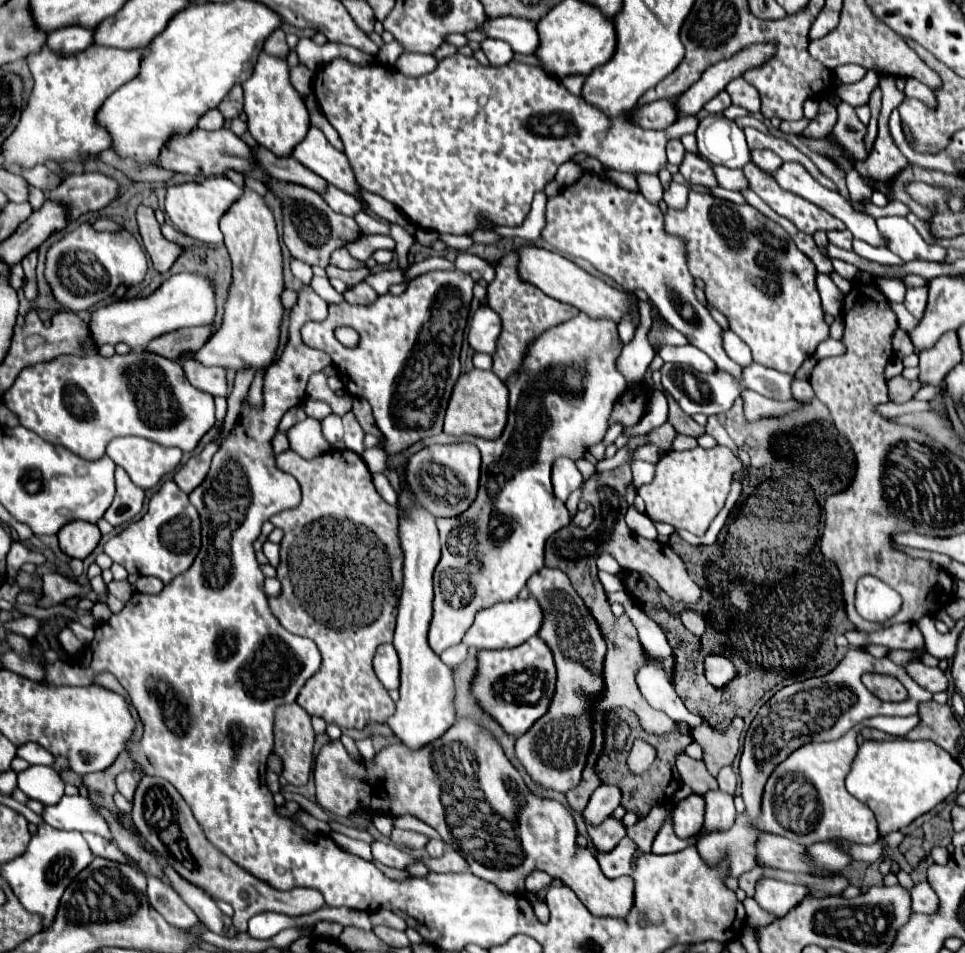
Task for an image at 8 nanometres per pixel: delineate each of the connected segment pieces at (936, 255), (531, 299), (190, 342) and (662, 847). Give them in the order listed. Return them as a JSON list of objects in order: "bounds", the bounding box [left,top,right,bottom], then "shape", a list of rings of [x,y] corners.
[{"bounds":[878,217,946,261],"shape":[[[882,217],[878,221],[882,235],[888,239],[888,249],[896,253],[902,261],[938,261],[946,259],[946,249],[940,245],[930,245],[922,239],[914,225],[906,217]]]},{"bounds":[488,251,578,381],"shape":[[[508,251],[498,263],[496,263],[496,279],[488,285],[488,305],[500,315],[502,319],[502,335],[498,337],[498,347],[494,357],[492,371],[506,381],[512,373],[516,373],[526,357],[528,347],[538,337],[538,327],[556,327],[558,323],[572,319],[578,309],[556,301],[542,293],[538,287],[534,287],[528,281],[522,281],[518,275],[518,251]]]},{"bounds":[146,325,210,359],"shape":[[[210,325],[186,327],[186,329],[170,331],[168,335],[160,335],[152,343],[148,343],[146,349],[158,355],[164,355],[168,359],[178,359],[180,353],[198,351],[208,337],[210,337]]]},{"bounds":[652,819,694,855],"shape":[[[672,819],[665,821],[652,843],[652,853],[658,855],[664,855],[667,853],[676,853],[676,851],[682,851],[684,847],[692,845],[694,839],[678,839],[674,835]]]}]

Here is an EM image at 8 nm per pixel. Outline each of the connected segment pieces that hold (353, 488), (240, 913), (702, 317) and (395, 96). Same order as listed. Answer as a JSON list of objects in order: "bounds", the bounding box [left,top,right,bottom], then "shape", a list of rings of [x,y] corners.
[{"bounds":[268,449,402,729],"shape":[[[288,449],[288,451],[280,453],[280,455],[276,455],[276,467],[296,477],[296,481],[300,483],[300,487],[304,491],[304,499],[302,499],[302,503],[296,509],[282,511],[282,513],[278,513],[278,515],[274,515],[270,519],[270,523],[274,527],[280,527],[284,531],[284,539],[280,543],[280,565],[276,569],[278,579],[282,583],[282,591],[276,597],[270,595],[268,603],[270,603],[270,609],[272,609],[274,617],[280,621],[280,625],[284,629],[288,629],[294,635],[302,635],[302,637],[312,639],[318,645],[320,653],[322,653],[320,671],[314,673],[306,681],[306,685],[302,687],[296,703],[300,707],[304,707],[310,715],[320,715],[320,717],[326,719],[326,723],[336,723],[338,727],[344,727],[344,729],[350,729],[350,727],[362,729],[368,721],[386,721],[390,717],[390,695],[388,695],[388,691],[382,687],[382,683],[378,681],[378,677],[372,671],[372,657],[374,657],[374,651],[376,651],[378,645],[392,641],[394,623],[396,623],[396,611],[398,611],[398,595],[402,595],[402,547],[398,545],[398,507],[386,503],[378,495],[378,491],[376,491],[376,487],[372,483],[372,473],[368,471],[364,459],[360,455],[356,455],[354,451],[348,451],[348,449],[332,449],[332,451],[328,451],[324,455],[318,455],[318,457],[310,459],[310,461],[302,459],[298,453]]]},{"bounds":[132,775,324,931],"shape":[[[144,775],[140,777],[140,783],[134,793],[132,801],[132,823],[142,823],[142,837],[166,859],[166,863],[176,869],[184,879],[192,881],[194,885],[202,887],[206,893],[210,893],[214,899],[222,899],[234,907],[234,927],[238,931],[246,931],[248,919],[266,911],[272,913],[282,913],[282,911],[294,911],[286,913],[288,917],[298,917],[298,915],[308,915],[312,911],[322,909],[324,897],[318,889],[308,889],[308,887],[296,887],[290,891],[278,891],[270,887],[266,881],[256,879],[242,867],[234,865],[226,855],[216,851],[206,837],[200,833],[190,807],[182,799],[182,795],[176,791],[176,787],[162,779],[162,777],[152,777]]]},{"bounds":[542,173,742,375],"shape":[[[584,173],[578,183],[548,199],[542,239],[558,253],[590,261],[600,273],[622,285],[624,291],[644,289],[660,315],[684,333],[688,343],[706,351],[720,371],[742,375],[742,367],[722,347],[722,327],[694,295],[694,277],[686,267],[684,241],[664,231],[660,207],[648,203],[644,195],[616,187],[594,173]]]},{"bounds":[314,53,700,235],"shape":[[[462,53],[442,59],[432,73],[416,79],[384,65],[358,67],[346,59],[334,59],[316,73],[314,93],[326,119],[344,143],[344,153],[358,185],[394,203],[418,227],[454,235],[476,231],[476,215],[484,215],[496,225],[522,225],[534,193],[542,191],[554,179],[558,167],[576,153],[596,157],[614,171],[658,175],[668,163],[668,139],[680,139],[696,131],[700,121],[694,115],[682,115],[662,131],[648,131],[626,123],[622,117],[608,119],[582,97],[572,95],[560,79],[546,75],[536,65],[512,61],[502,67],[484,67]]]}]

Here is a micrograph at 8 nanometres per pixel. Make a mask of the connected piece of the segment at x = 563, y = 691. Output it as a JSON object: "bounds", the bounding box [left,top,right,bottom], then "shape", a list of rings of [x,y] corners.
{"bounds":[514,567,606,793],"shape":[[[544,567],[528,579],[526,589],[534,599],[538,599],[542,607],[544,619],[538,637],[544,639],[554,655],[558,685],[546,715],[542,715],[524,735],[516,737],[514,755],[534,783],[550,791],[566,793],[580,783],[580,775],[592,743],[588,707],[590,697],[602,691],[602,659],[606,653],[606,643],[584,601],[572,589],[566,573]]]}

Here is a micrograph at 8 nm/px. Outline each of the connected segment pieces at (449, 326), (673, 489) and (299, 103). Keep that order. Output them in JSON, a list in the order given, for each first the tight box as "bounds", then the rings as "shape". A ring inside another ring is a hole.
[{"bounds":[302,269,474,453],"shape":[[[458,269],[430,271],[408,281],[406,291],[398,297],[386,293],[386,295],[380,295],[372,305],[350,305],[348,301],[334,303],[330,305],[330,313],[324,321],[306,323],[302,327],[304,343],[314,349],[326,351],[332,357],[332,365],[336,367],[336,371],[340,375],[342,373],[346,375],[346,377],[340,377],[344,387],[354,397],[362,397],[370,403],[376,425],[386,437],[384,441],[386,453],[404,451],[418,439],[438,435],[442,431],[448,399],[452,395],[454,383],[460,377],[460,349],[462,349],[464,329],[468,323],[468,305],[472,301],[472,287],[474,287],[472,277]],[[342,325],[358,331],[360,341],[356,347],[344,347],[340,341],[336,341],[334,331]]]},{"bounds":[638,447,742,537],"shape":[[[728,447],[714,449],[688,449],[688,451],[668,451],[656,463],[656,475],[652,483],[642,485],[638,495],[646,503],[646,515],[654,523],[668,523],[676,529],[686,529],[698,537],[702,537],[712,519],[724,507],[728,495],[728,483],[734,473],[742,471],[742,461]]]},{"bounds":[242,51,310,157],"shape":[[[262,51],[250,79],[242,83],[244,89],[244,113],[248,117],[250,135],[258,145],[270,149],[274,155],[286,157],[306,137],[310,129],[308,109],[304,97],[290,83],[290,67],[284,57],[274,57]]]}]

